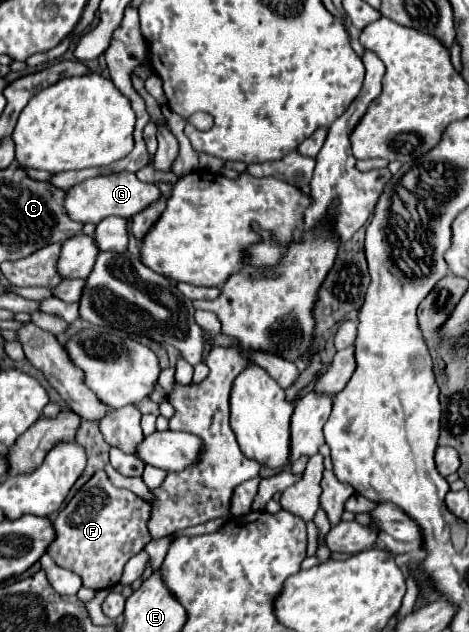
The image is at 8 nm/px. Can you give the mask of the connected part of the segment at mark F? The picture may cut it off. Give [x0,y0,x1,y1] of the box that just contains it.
[47,478,151,590]

